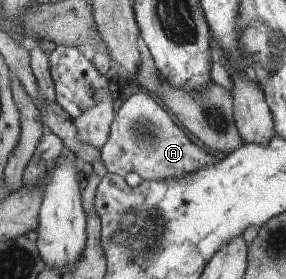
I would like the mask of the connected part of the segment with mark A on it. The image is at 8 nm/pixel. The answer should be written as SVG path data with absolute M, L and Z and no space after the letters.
M141 89L118 108L110 138L101 148L108 173L124 177L136 172L144 181L163 181L185 177L221 161L194 144L158 101L157 96Z

